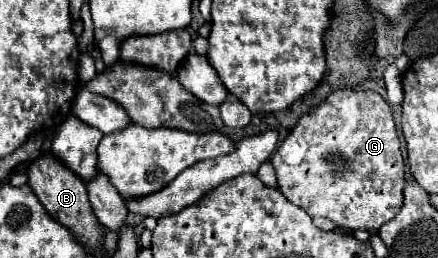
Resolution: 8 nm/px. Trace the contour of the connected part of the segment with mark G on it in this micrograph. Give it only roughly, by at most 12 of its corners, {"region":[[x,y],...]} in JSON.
{"region":[[333,91],[273,153],[281,193],[377,233],[403,205],[389,103]]}

